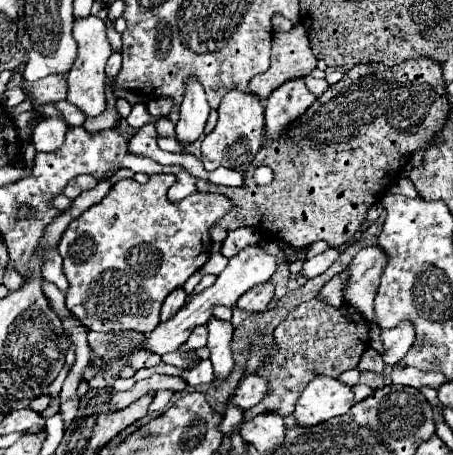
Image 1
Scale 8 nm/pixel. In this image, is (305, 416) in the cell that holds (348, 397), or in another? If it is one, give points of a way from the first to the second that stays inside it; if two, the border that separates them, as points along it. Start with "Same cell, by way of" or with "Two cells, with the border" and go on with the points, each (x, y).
Same cell, by way of (308, 409)

